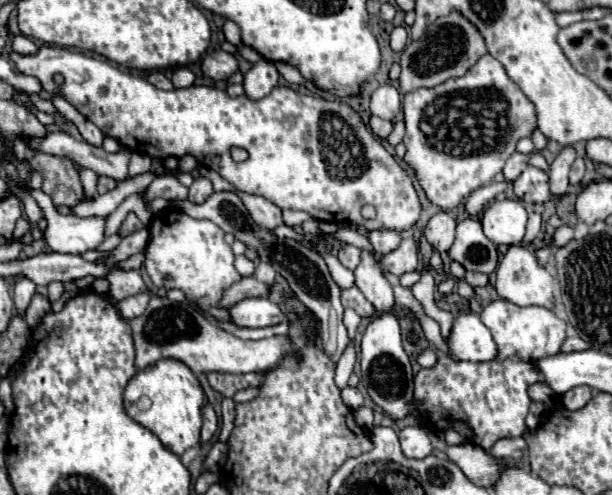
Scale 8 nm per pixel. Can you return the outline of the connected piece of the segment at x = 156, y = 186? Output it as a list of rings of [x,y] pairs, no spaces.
[[[158,175],[158,179],[152,181],[152,185],[146,189],[146,201],[156,199],[156,197],[164,197],[166,201],[174,203],[174,201],[184,201],[188,197],[188,189],[172,175]]]

